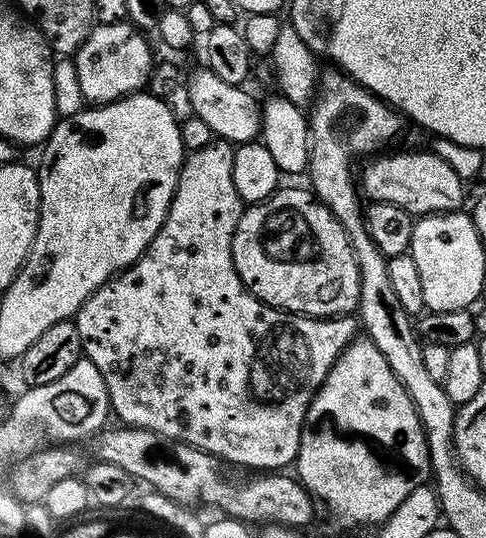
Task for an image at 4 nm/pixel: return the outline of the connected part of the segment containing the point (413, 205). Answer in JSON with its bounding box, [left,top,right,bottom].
[360,151,467,218]

